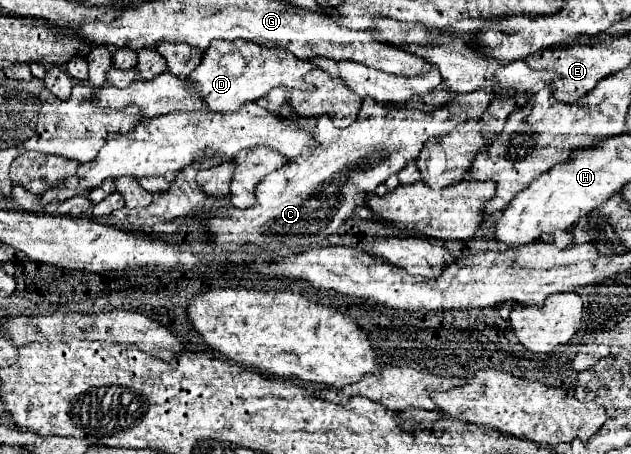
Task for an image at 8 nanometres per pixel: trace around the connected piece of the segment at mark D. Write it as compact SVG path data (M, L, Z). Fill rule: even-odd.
M214 41L206 49L202 63L190 73L200 89L200 97L212 111L238 111L248 101L258 101L268 95L272 87L290 87L304 91L304 75L312 69L310 61L296 59L290 51L278 47L266 47L250 41Z

